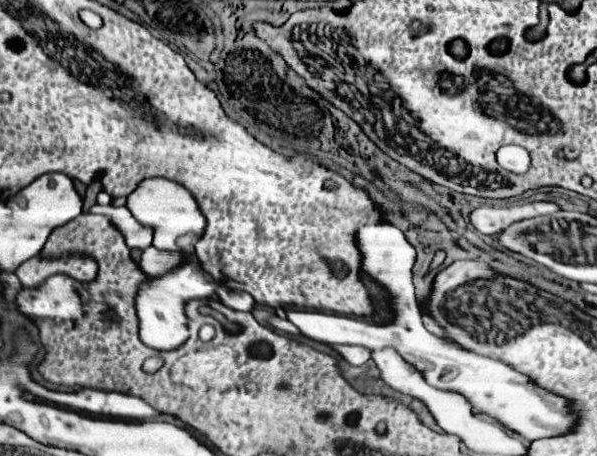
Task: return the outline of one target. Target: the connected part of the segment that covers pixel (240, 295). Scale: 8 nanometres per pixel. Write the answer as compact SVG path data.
M223 284L215 290L215 294L217 294L217 298L219 298L221 304L225 304L225 306L231 308L231 310L239 310L239 312L247 312L247 310L251 310L253 304L255 304L255 300L253 300L247 292L229 290L229 288L223 286Z

